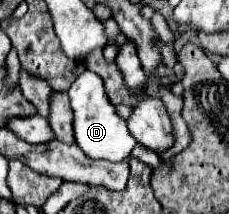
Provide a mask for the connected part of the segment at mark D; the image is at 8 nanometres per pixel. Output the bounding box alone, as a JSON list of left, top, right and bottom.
[67,69,137,161]

